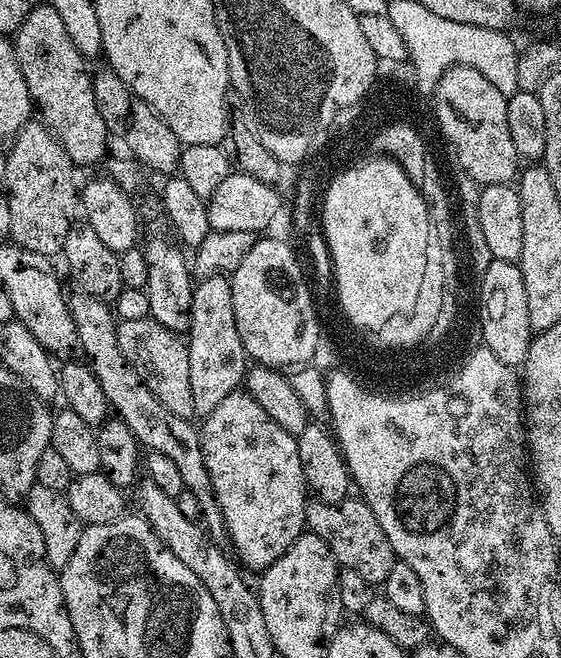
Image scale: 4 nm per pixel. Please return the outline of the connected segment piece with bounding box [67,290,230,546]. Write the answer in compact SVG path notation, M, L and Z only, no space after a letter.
M73 291L67 297L68 309L74 318L74 330L78 330L80 339L79 351L84 352L83 359L92 369L94 378L98 378L98 386L102 386L102 394L106 394L108 407L126 426L130 426L130 434L148 452L166 454L166 458L174 461L176 469L182 474L184 491L194 494L198 501L200 511L199 523L204 529L205 536L213 544L221 546L229 543L226 518L222 514L222 506L218 506L218 498L214 494L214 482L210 482L210 470L206 470L206 458L202 454L200 434L197 425L192 425L191 419L170 414L162 402L142 382L142 378L126 362L122 350L118 350L118 334L116 326L117 317L113 309L105 301L93 296L87 296L85 292Z

